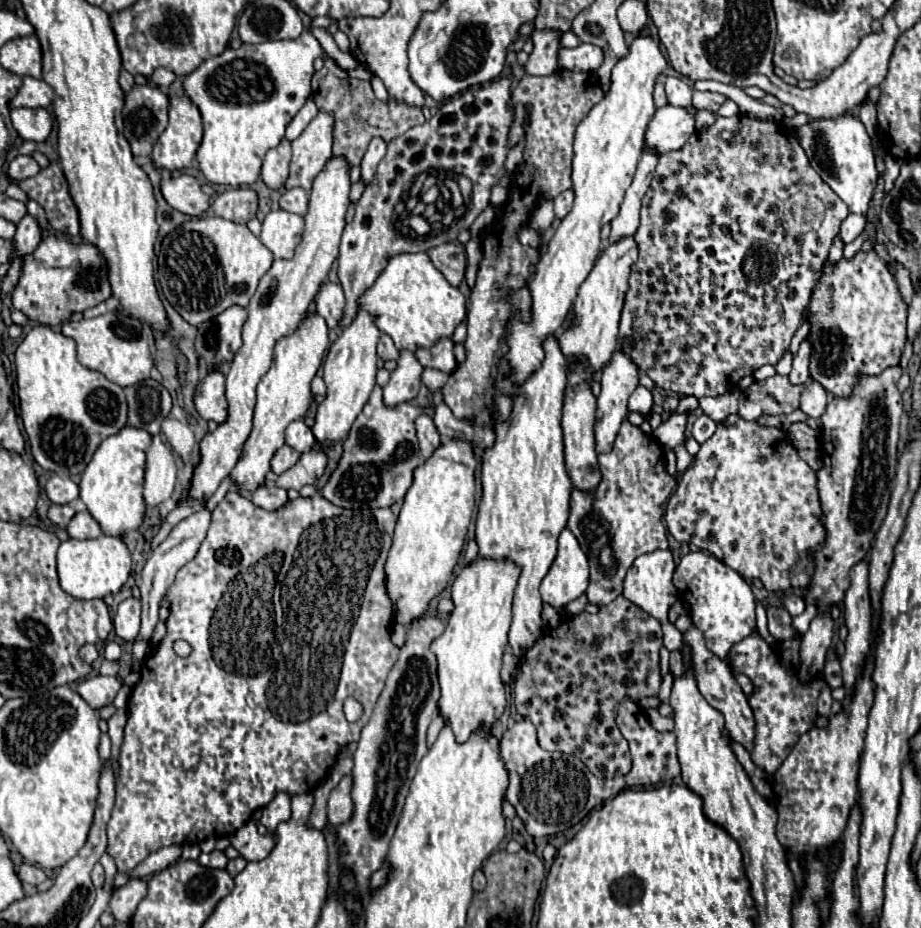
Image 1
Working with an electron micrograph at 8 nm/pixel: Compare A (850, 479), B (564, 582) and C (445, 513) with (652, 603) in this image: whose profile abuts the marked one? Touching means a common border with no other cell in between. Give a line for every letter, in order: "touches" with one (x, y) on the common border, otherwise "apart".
A: apart
B: apart
C: apart

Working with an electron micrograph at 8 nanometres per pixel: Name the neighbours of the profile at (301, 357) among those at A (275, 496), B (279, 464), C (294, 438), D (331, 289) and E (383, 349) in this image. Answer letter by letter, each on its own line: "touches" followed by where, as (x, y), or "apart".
A: touches (257, 488)
B: touches (274, 455)
C: touches (288, 425)
D: touches (323, 319)
E: apart

